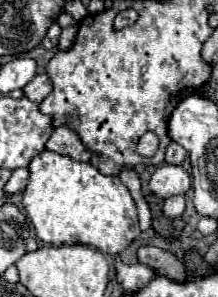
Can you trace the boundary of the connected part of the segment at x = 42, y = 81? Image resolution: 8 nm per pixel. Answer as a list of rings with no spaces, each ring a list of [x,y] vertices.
[[[38,73],[26,87],[24,95],[35,103],[41,103],[43,99],[52,91],[52,81],[46,73]]]

